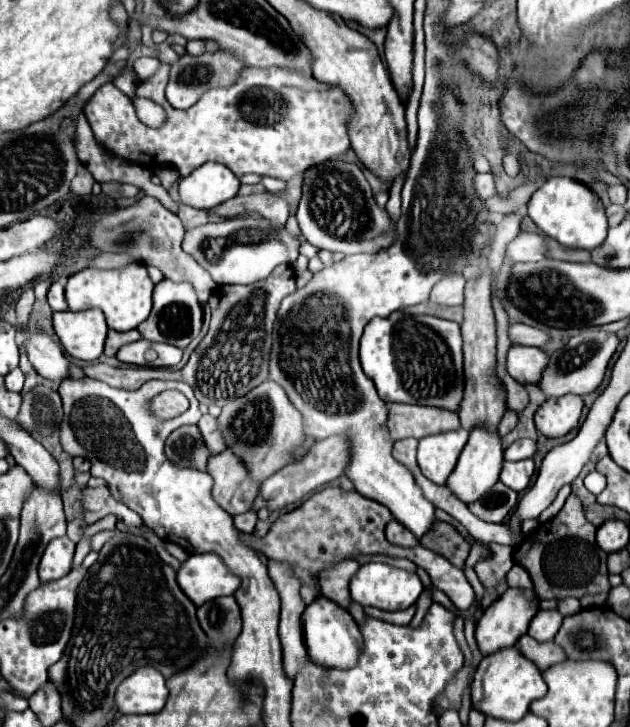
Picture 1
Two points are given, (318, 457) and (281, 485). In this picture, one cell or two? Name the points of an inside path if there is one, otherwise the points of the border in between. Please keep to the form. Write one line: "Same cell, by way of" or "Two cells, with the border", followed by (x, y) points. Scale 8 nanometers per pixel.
Same cell, by way of (302, 474)

